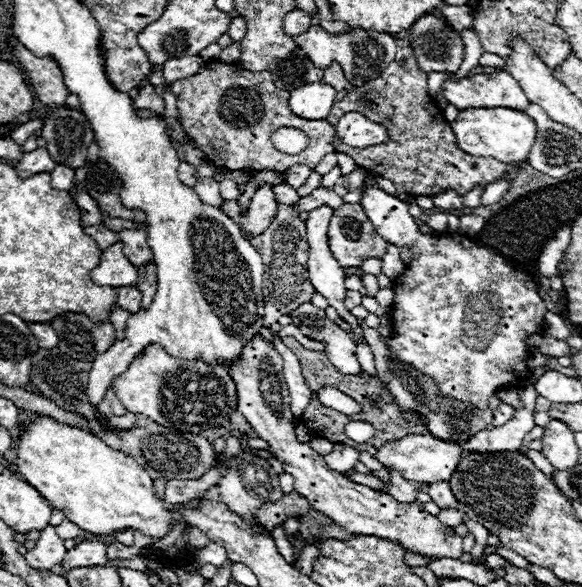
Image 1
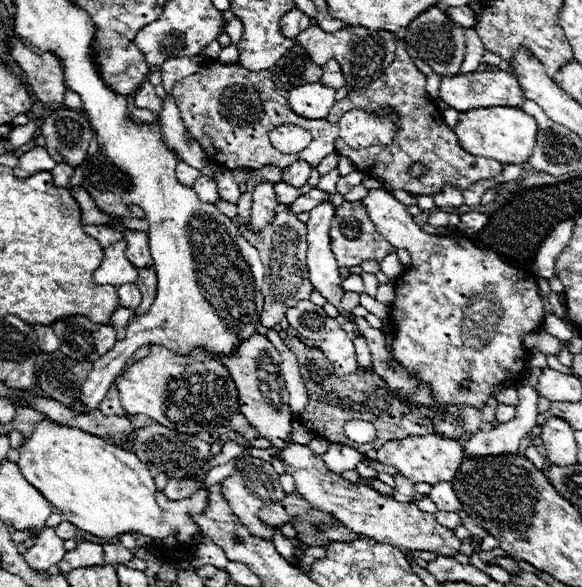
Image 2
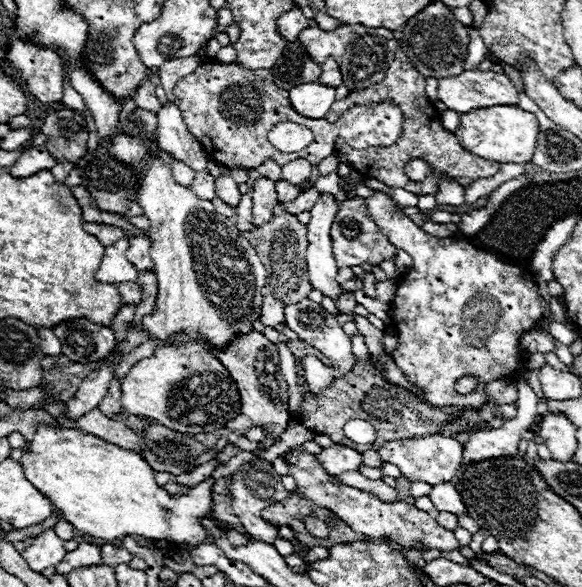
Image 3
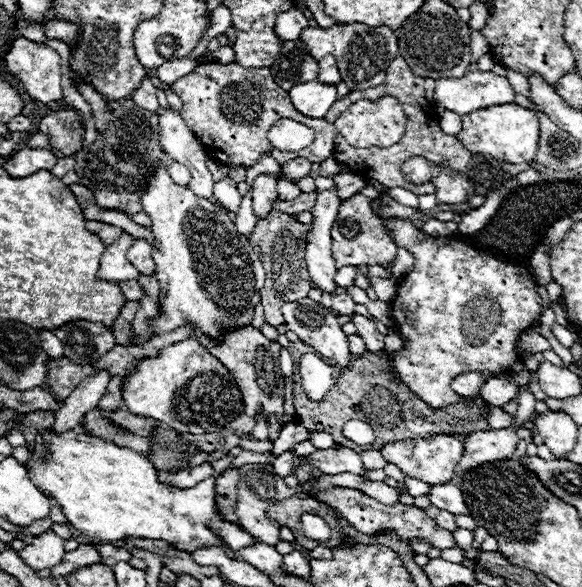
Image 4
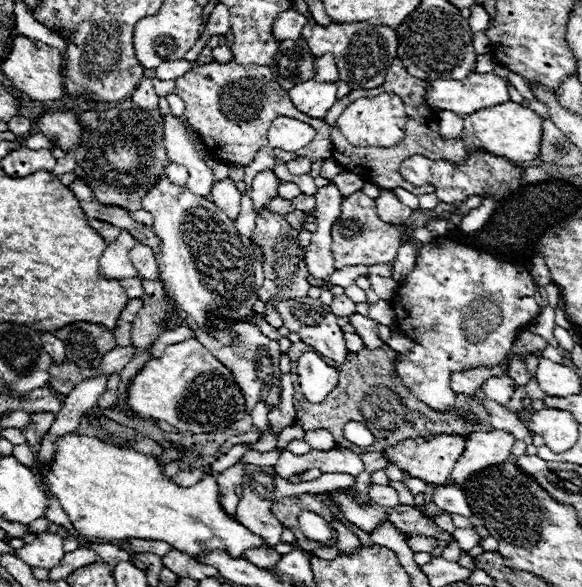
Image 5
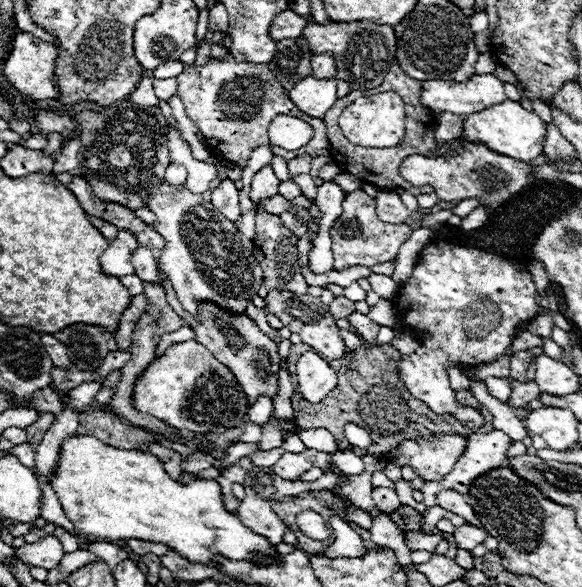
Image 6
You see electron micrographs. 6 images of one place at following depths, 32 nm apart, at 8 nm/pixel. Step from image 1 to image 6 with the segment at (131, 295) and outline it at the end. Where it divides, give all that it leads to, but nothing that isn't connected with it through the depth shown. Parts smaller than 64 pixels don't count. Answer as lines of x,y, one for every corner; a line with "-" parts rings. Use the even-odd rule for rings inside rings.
126,276
126,278
122,278
120,282
128,288
128,292
130,292
132,296
136,296
136,294
140,294
140,292
144,290
144,282
142,282
138,276

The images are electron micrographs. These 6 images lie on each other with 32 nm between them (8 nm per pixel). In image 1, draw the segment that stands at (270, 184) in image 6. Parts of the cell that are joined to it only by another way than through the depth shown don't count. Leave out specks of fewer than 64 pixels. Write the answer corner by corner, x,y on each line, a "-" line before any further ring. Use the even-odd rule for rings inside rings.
272,186
258,188
246,208
246,214
240,216
240,228
244,232
248,232
250,236
260,236
274,220
276,206
278,206
278,202
274,198

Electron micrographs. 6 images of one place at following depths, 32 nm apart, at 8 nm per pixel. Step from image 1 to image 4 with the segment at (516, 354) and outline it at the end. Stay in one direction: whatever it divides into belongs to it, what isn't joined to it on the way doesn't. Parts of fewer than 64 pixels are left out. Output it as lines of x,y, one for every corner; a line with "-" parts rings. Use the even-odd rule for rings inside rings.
382,194
372,198
370,202
380,222
392,232
398,248
406,248
414,254
414,266
398,282
398,290
392,300
394,324
404,340
404,348
394,352
394,366
400,372
402,380
408,384
408,388
432,408
466,402
466,398
452,390
452,380
464,372
484,372
486,378
496,378
510,372
510,368
518,360
516,342
520,334
532,328
532,324
542,314
542,306
536,300
538,284
524,268
504,264
498,258
474,250
460,240
422,236
422,232
408,218
382,218

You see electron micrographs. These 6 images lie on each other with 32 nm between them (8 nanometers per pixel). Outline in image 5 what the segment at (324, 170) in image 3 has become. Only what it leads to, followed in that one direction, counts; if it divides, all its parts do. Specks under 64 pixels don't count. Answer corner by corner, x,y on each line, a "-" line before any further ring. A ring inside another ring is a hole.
328,158
328,160
324,160
324,164
322,164
322,168
320,168
320,176
322,178
334,178
336,174
340,174
342,172
342,166
334,160
334,158

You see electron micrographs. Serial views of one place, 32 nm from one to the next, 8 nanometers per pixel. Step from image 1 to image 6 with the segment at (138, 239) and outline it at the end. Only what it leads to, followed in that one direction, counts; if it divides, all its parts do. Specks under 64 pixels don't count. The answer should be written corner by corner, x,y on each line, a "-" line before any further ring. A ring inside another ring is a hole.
138,246
132,252
132,266
136,268
136,274
144,282
160,282
160,278
158,278
158,266
156,266
156,260
154,260
150,248

